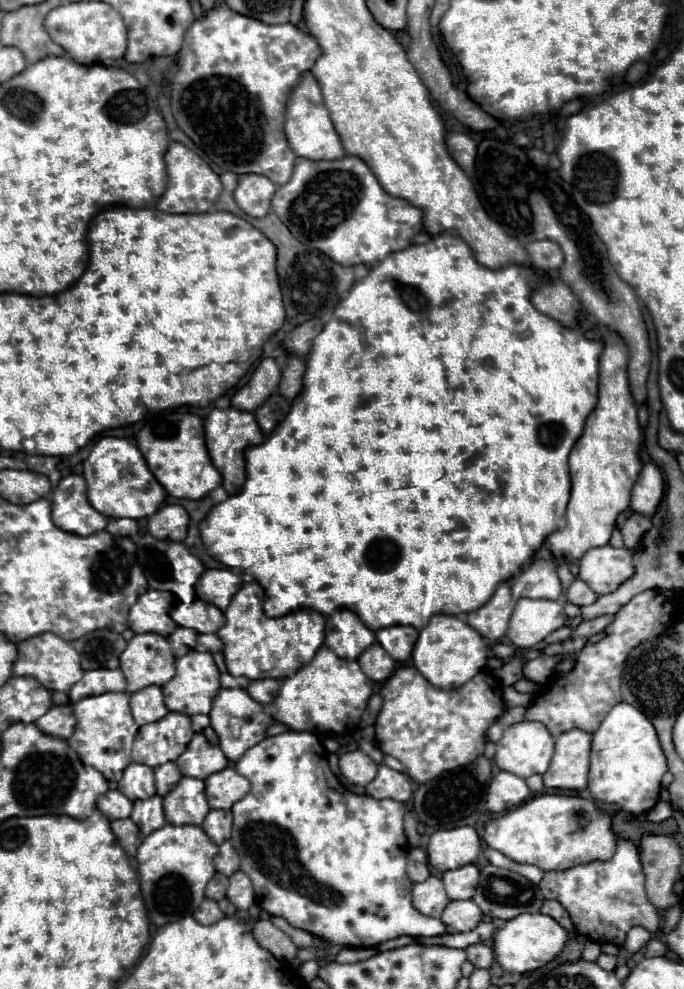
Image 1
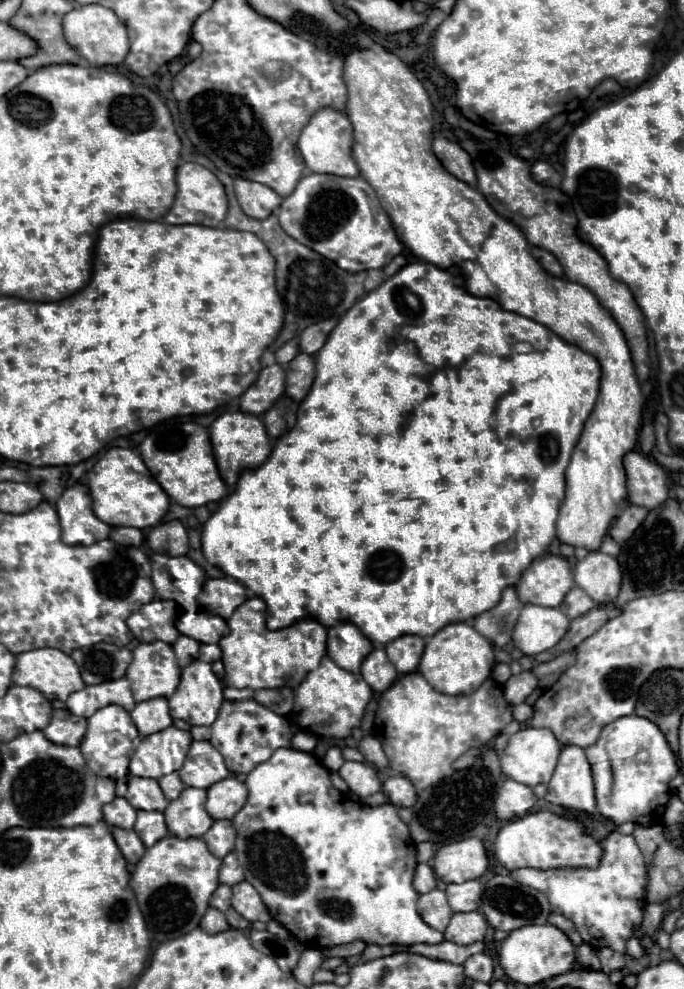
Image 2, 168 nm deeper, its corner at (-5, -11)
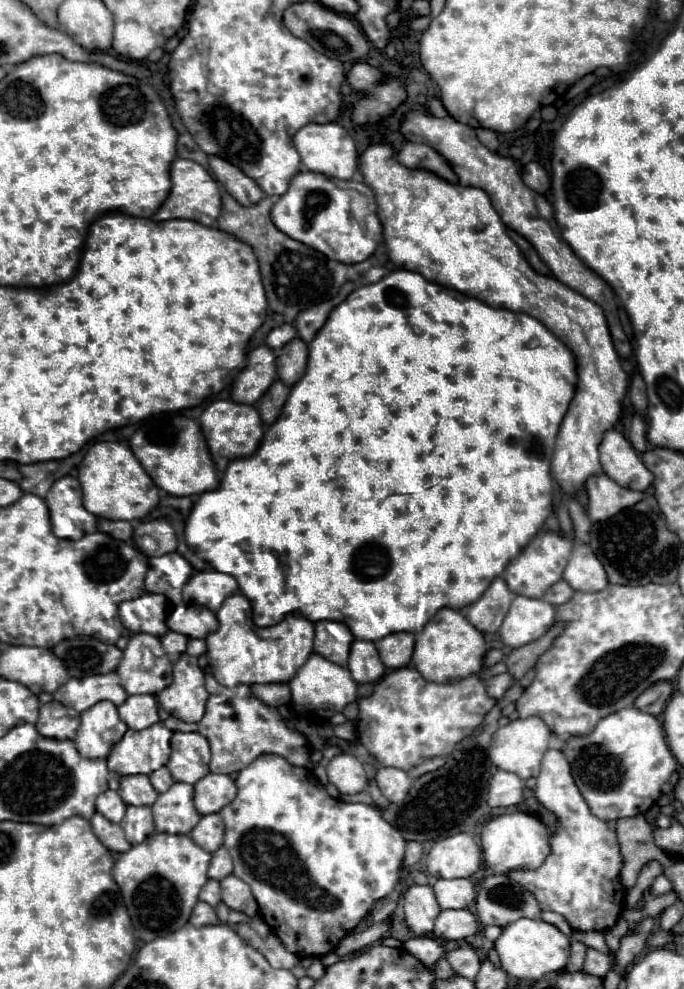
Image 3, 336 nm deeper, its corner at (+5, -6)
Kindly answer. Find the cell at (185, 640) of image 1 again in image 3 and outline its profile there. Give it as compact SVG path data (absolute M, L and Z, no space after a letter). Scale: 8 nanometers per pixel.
M172 631L162 635L160 641L162 641L162 647L164 647L166 655L170 657L170 661L176 661L186 651L186 645L188 645L188 637L184 637L182 633L172 633Z

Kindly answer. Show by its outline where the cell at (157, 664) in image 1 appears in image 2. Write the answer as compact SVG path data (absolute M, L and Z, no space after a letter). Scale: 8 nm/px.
M160 640L138 644L126 678L130 678L136 702L158 696L168 698L180 682L180 666L176 664L172 646Z

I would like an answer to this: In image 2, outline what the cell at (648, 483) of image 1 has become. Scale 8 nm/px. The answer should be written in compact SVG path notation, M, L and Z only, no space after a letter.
M628 452L624 456L624 468L628 474L630 502L634 502L636 506L646 506L648 510L666 502L668 472L660 464L656 464L656 460L640 452Z

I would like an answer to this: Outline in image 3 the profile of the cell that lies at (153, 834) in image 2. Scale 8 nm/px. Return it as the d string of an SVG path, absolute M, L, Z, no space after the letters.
M128 807L126 815L122 819L122 829L128 837L130 845L138 845L144 841L152 831L154 831L154 821L152 821L152 811L150 807Z

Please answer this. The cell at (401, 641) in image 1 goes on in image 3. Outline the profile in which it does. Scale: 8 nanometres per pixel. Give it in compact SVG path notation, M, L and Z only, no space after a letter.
M392 633L376 643L380 659L388 669L400 669L410 663L412 649L414 649L414 635L412 633Z

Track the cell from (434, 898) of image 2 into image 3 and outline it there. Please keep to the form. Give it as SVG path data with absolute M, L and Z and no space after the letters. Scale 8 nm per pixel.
M412 885L404 893L404 921L414 935L432 933L432 925L440 913L440 905L434 897L432 887Z

